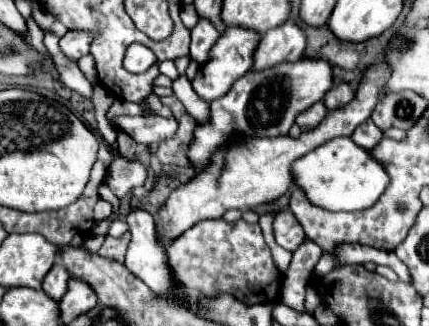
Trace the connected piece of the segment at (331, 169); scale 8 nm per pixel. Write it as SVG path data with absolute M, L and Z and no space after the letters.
M338 136L298 158L292 166L294 184L304 190L306 198L334 212L356 212L370 208L390 184L386 168L372 156L370 150L354 144L350 136Z

